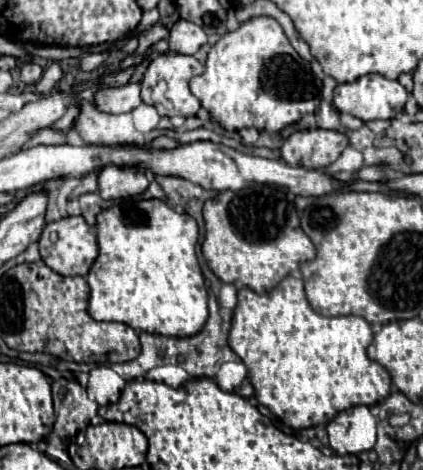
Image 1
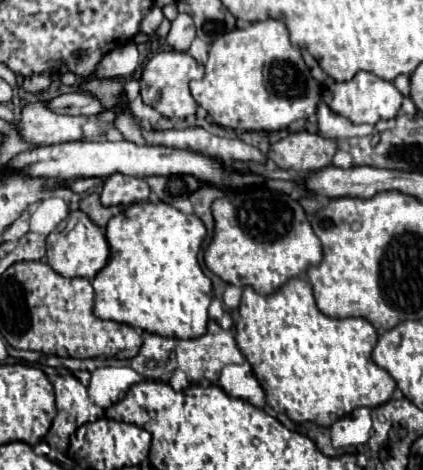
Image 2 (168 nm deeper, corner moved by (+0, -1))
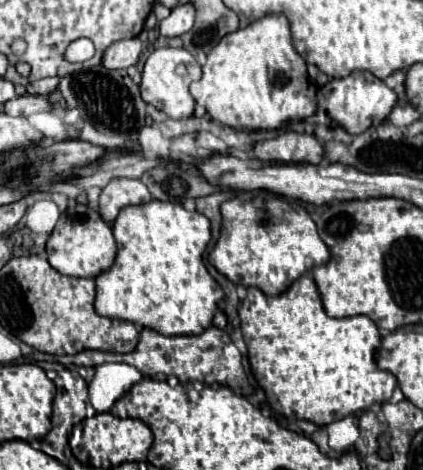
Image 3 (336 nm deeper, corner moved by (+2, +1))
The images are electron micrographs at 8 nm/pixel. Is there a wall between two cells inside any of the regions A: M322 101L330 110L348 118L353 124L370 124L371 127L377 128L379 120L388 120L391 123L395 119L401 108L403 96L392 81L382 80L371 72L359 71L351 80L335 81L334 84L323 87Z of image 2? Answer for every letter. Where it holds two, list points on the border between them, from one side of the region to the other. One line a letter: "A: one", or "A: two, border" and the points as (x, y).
A: one

